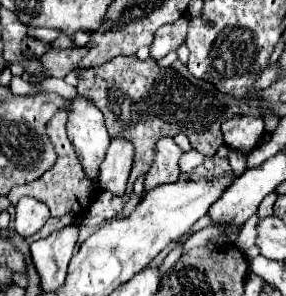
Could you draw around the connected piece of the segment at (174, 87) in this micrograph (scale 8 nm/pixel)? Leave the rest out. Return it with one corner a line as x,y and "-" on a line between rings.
115,57
101,67
77,69
77,91
89,99
103,111
105,123
111,137
125,137
135,143
135,163
131,169
129,185
125,195
116,196
103,190
93,201
91,209
83,215
83,225
101,225
105,219
113,219
123,211
129,195
133,191
133,183
137,177
147,175
155,155
155,143
163,137
173,137
177,133
185,133
193,145
205,155
215,155
215,151
223,145
221,123
231,119
233,115
253,115
261,117
267,111
267,89
255,93
247,99
233,99
217,89
207,91
193,83
189,83
179,71
173,67
159,67
153,59
137,59
133,57

